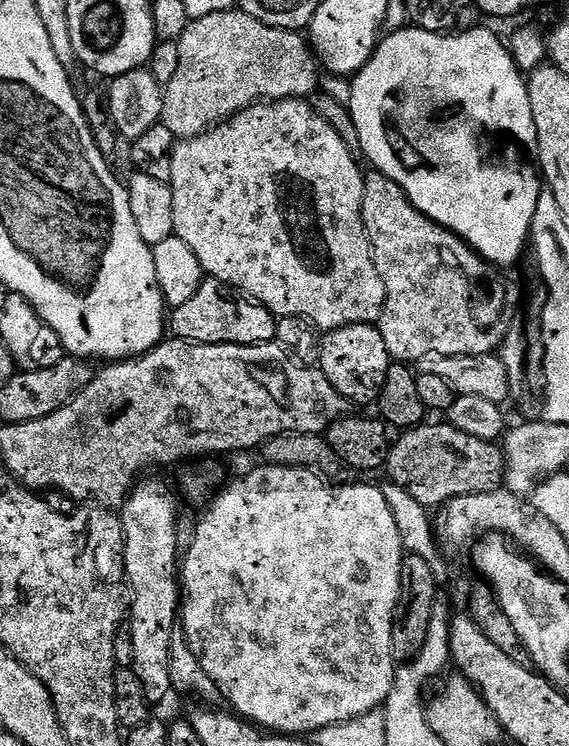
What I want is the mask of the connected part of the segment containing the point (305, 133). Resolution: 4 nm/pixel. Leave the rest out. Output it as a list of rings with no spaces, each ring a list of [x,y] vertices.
[[[304,98],[254,104],[251,108],[243,108],[237,116],[227,117],[217,124],[220,124],[217,128],[212,128],[201,136],[181,139],[172,149],[170,162],[170,184],[174,194],[174,235],[182,238],[182,242],[186,242],[190,250],[194,250],[194,258],[198,258],[205,277],[222,282],[241,296],[255,300],[277,318],[293,316],[306,320],[324,334],[342,326],[376,324],[384,312],[386,286],[382,282],[382,274],[378,274],[372,261],[372,247],[362,222],[362,194],[366,176],[363,171],[360,173],[361,165],[357,160],[350,158],[350,150],[346,150],[346,142],[338,138],[334,126],[330,126],[326,118],[319,116]]]

